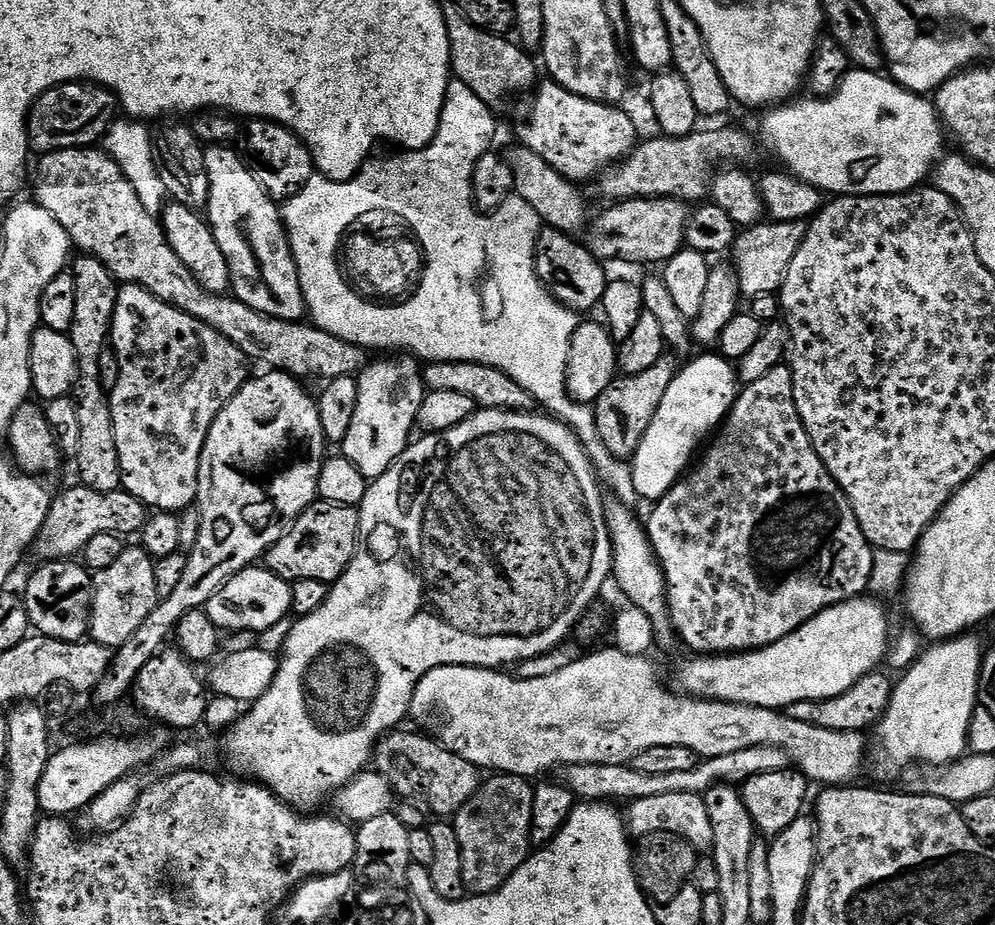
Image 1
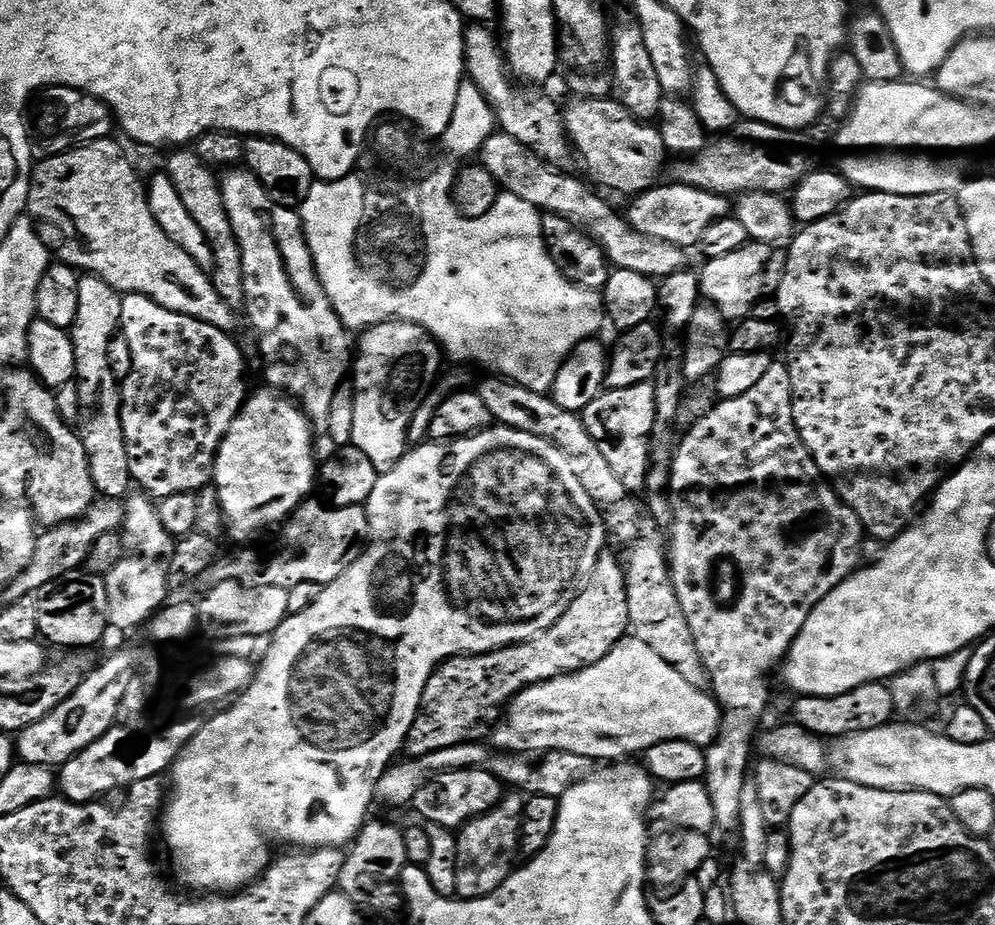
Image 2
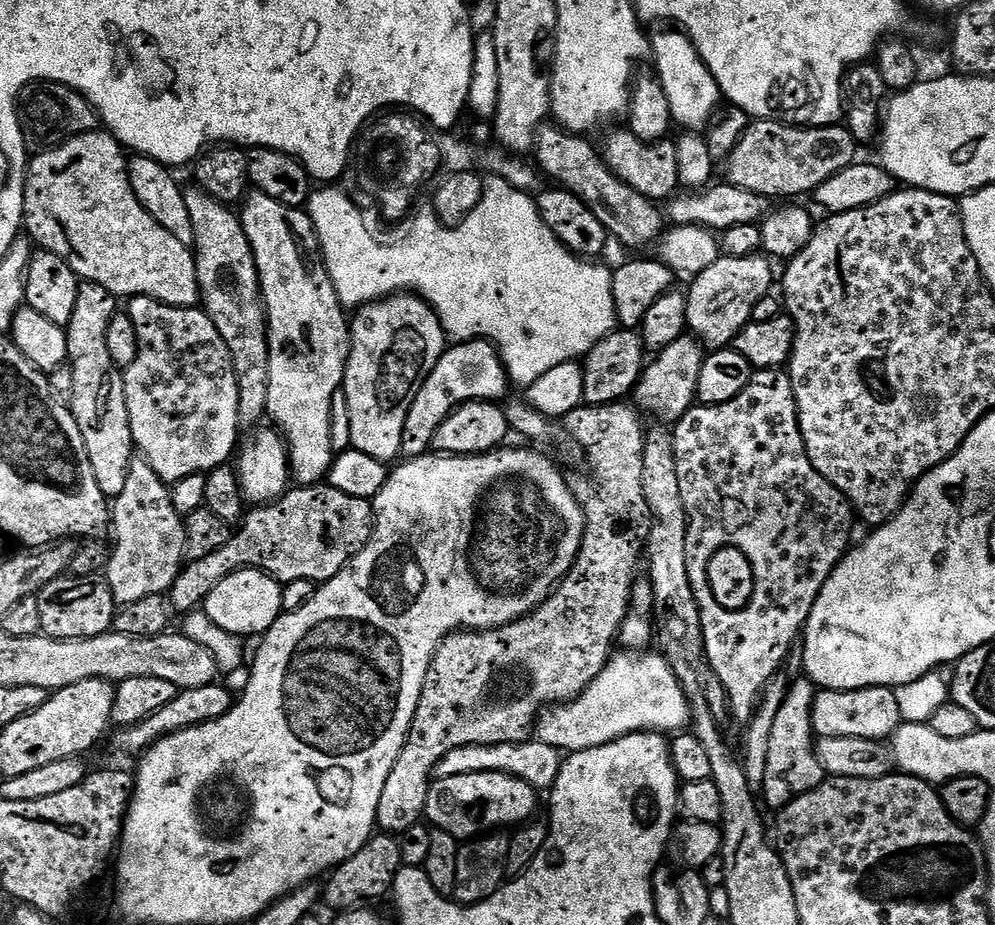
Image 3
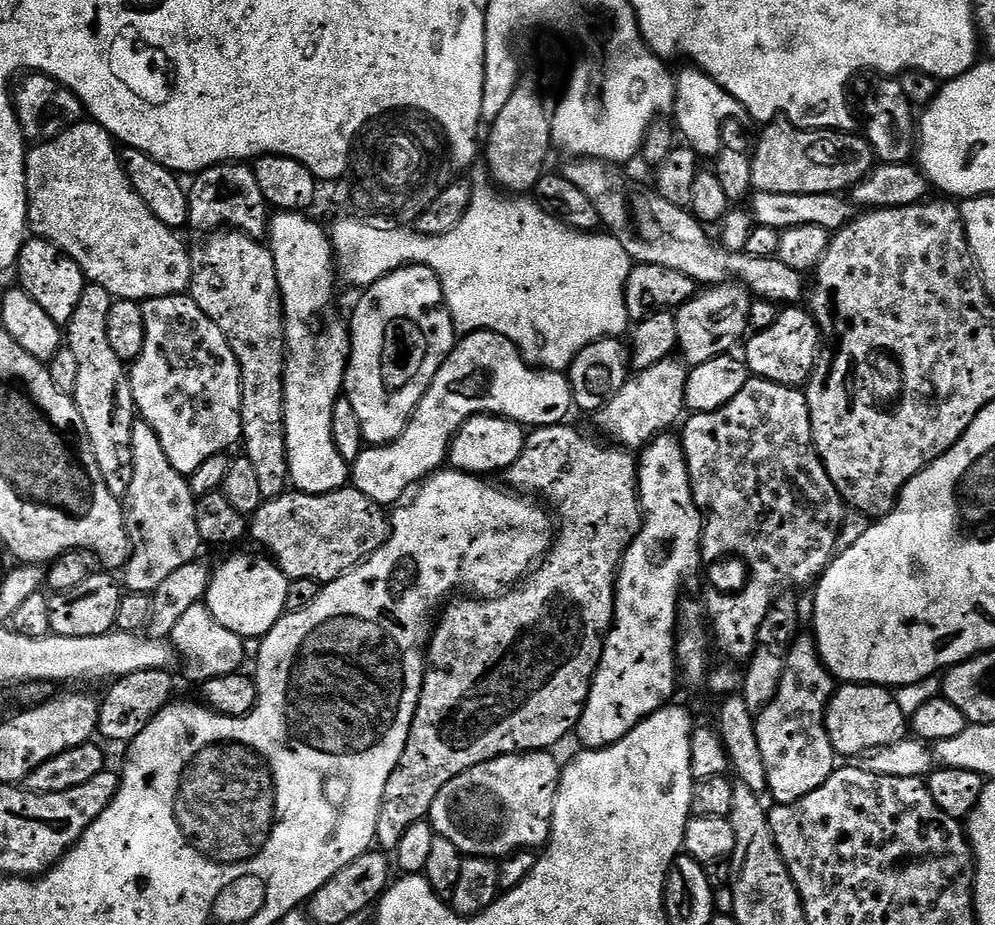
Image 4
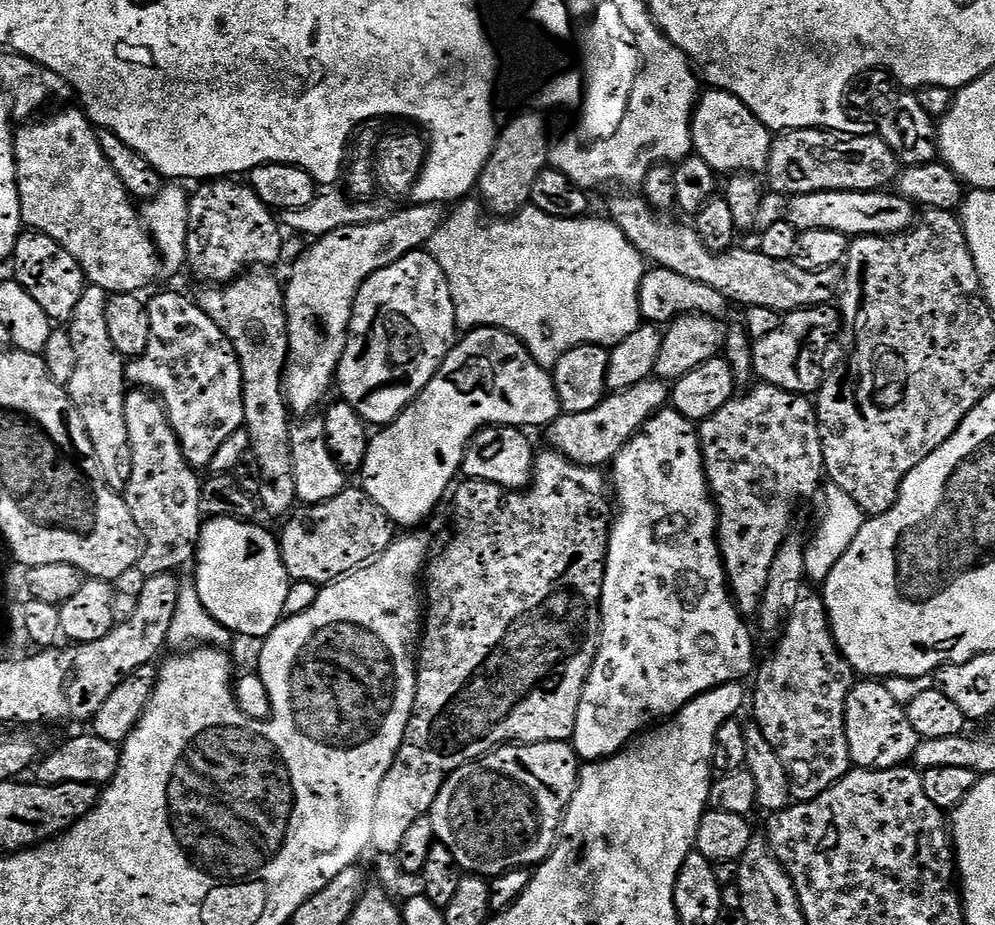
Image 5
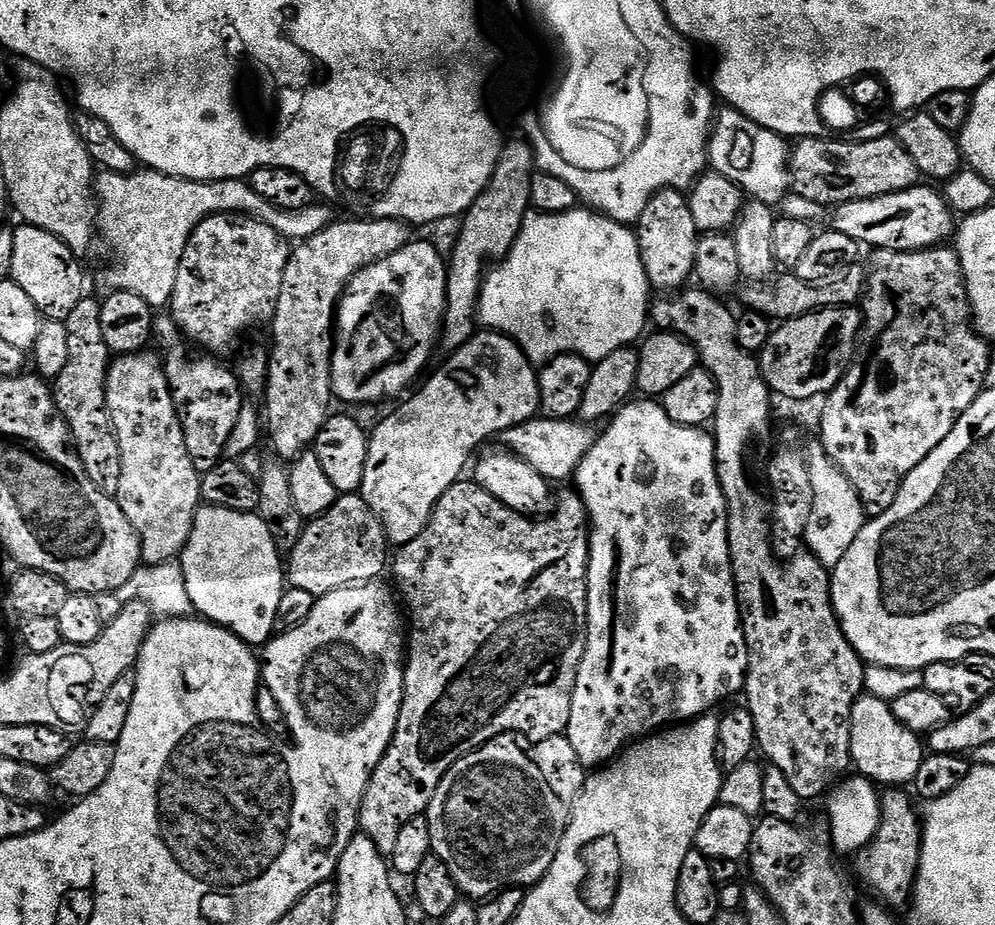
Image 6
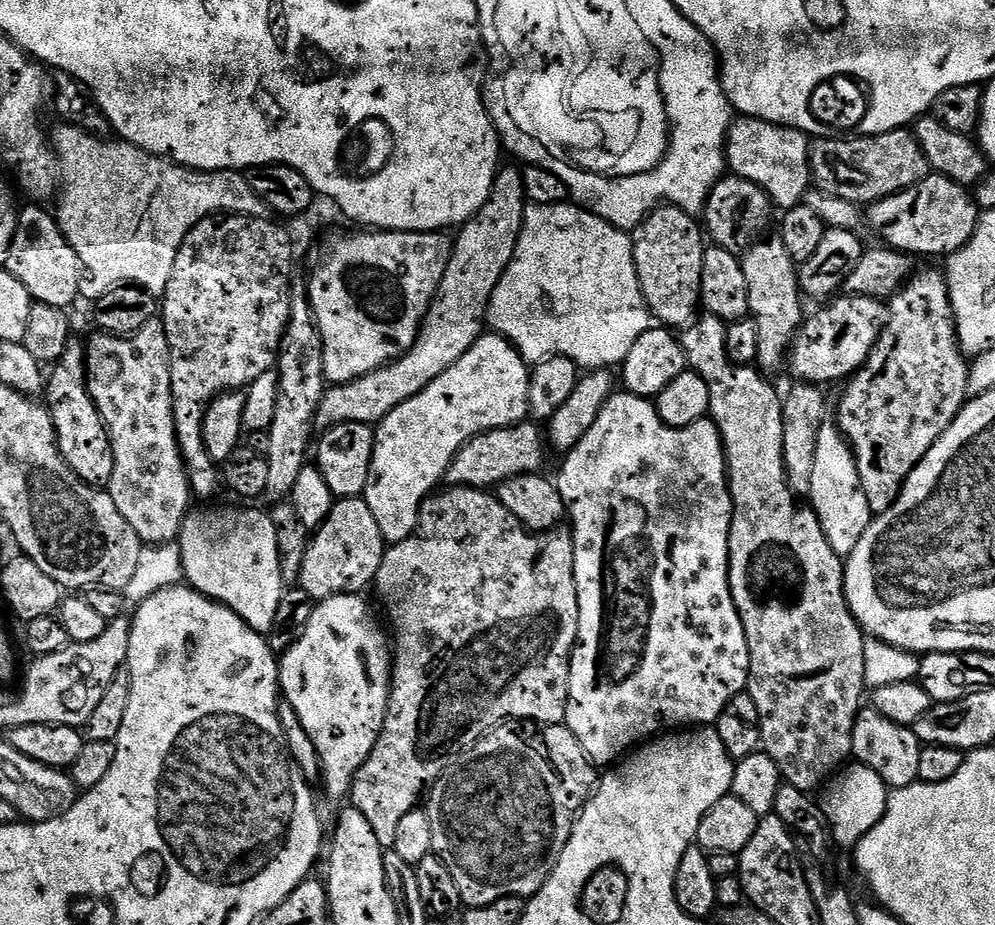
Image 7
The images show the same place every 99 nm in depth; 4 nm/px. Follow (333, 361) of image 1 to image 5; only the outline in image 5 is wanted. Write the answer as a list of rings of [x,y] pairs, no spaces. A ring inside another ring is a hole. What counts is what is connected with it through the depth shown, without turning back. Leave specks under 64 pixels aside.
[[[79,107],[68,108],[65,112],[56,112],[53,116],[45,115],[43,118],[33,119],[31,122],[24,122],[15,129],[14,139],[12,142],[12,154],[16,159],[16,185],[18,186],[18,194],[20,195],[20,218],[25,229],[33,232],[41,232],[50,238],[54,238],[54,242],[58,242],[58,246],[62,246],[62,250],[66,250],[70,254],[70,258],[74,258],[74,262],[80,264],[80,269],[84,272],[84,279],[88,284],[98,286],[106,293],[143,293],[143,288],[155,278],[161,275],[162,265],[160,262],[160,254],[156,251],[156,244],[148,235],[148,230],[144,226],[141,213],[134,205],[133,197],[129,196],[126,186],[122,186],[122,182],[118,178],[118,174],[114,174],[114,166],[110,166],[110,162],[106,162],[106,154],[102,154],[102,146],[96,137],[97,129],[91,120]]]

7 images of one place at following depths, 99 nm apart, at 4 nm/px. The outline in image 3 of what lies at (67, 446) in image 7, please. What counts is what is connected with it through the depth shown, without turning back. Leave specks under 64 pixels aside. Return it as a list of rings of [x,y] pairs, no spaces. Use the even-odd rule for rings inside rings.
[[[81,283],[78,302],[74,305],[74,318],[70,318],[66,325],[68,364],[74,374],[70,407],[78,422],[78,430],[82,430],[82,442],[86,442],[86,454],[90,454],[94,478],[98,478],[102,494],[109,498],[122,494],[126,478],[130,478],[130,466],[134,459],[130,414],[126,410],[124,373],[116,367],[106,344],[107,327],[118,313],[116,304],[117,297],[106,290],[106,286]]]

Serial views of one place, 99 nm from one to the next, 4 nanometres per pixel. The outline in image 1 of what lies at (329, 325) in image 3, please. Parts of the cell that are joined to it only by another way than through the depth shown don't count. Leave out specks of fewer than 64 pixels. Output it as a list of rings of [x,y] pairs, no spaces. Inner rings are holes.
[[[208,146],[205,147],[204,157],[206,174],[210,174],[210,198],[206,219],[218,246],[222,246],[222,254],[226,254],[232,279],[230,288],[235,299],[262,314],[276,316],[279,320],[303,321],[306,316],[304,294],[300,285],[296,259],[288,241],[288,231],[284,229],[281,205],[269,196],[266,189],[258,182],[258,178],[254,178],[254,174],[244,162],[243,155],[235,147]]]

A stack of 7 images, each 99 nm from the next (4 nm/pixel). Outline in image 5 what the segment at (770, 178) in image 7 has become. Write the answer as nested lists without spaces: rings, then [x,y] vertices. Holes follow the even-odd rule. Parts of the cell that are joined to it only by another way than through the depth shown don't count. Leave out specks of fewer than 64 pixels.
[[[708,90],[697,99],[692,114],[692,147],[695,155],[704,159],[713,172],[763,173],[768,167],[773,139],[770,129],[741,100],[730,93]]]

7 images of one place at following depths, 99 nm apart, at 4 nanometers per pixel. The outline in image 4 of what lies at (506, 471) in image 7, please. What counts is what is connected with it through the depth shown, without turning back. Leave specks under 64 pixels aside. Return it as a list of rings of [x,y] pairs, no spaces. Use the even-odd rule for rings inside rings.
[[[669,358],[658,362],[658,366],[650,366],[650,370],[629,375],[622,390],[618,390],[618,394],[610,398],[608,405],[600,409],[595,417],[597,426],[605,432],[603,435],[611,443],[619,447],[629,450],[644,449],[654,437],[665,435],[671,429],[668,427],[685,415],[688,374],[689,369],[679,359]]]

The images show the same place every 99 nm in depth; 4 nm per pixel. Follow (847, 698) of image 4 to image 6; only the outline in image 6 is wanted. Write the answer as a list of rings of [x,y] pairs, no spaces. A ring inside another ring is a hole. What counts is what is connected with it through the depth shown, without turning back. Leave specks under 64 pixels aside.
[[[862,694],[850,714],[850,754],[859,775],[883,786],[908,786],[915,781],[926,755],[926,744],[894,716],[891,703],[880,697]]]

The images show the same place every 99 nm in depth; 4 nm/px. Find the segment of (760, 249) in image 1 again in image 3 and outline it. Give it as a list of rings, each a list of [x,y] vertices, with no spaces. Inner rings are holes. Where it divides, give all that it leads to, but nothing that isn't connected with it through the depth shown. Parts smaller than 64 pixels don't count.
[[[757,254],[746,258],[734,258],[721,255],[709,269],[702,270],[691,281],[692,289],[687,289],[688,305],[686,306],[686,318],[688,319],[688,332],[700,341],[708,350],[719,350],[729,347],[735,341],[736,336],[743,328],[752,323],[754,306],[764,296],[769,295],[772,289],[772,264],[773,261],[767,255]]]

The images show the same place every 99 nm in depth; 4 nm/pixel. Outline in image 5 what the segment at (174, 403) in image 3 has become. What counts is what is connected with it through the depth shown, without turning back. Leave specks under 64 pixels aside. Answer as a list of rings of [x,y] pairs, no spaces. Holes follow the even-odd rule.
[[[160,292],[147,301],[149,314],[149,340],[140,356],[129,359],[126,376],[129,381],[137,380],[137,385],[147,386],[164,406],[170,426],[182,446],[182,454],[197,470],[211,465],[214,453],[230,434],[244,426],[242,406],[242,370],[236,357],[234,346],[222,330],[200,309],[199,303],[180,292]]]

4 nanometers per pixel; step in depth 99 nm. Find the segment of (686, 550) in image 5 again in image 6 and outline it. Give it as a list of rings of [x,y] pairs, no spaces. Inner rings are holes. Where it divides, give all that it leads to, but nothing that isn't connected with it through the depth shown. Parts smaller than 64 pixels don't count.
[[[636,398],[624,405],[615,416],[611,417],[603,425],[604,433],[601,431],[596,437],[594,446],[586,454],[586,458],[582,458],[582,462],[576,468],[574,477],[575,491],[580,493],[584,500],[584,505],[588,511],[588,519],[590,521],[590,558],[588,559],[588,637],[586,638],[586,646],[584,647],[584,657],[580,663],[578,670],[578,678],[574,686],[574,698],[570,706],[570,722],[568,723],[568,731],[566,733],[570,746],[574,746],[574,754],[578,754],[580,763],[585,769],[596,770],[601,766],[607,765],[609,762],[617,759],[625,748],[629,747],[633,742],[651,736],[661,730],[667,729],[669,726],[680,726],[689,720],[696,719],[697,716],[703,716],[713,711],[715,704],[723,702],[727,696],[743,693],[744,679],[748,677],[748,647],[746,646],[746,638],[744,637],[744,622],[740,615],[740,603],[736,601],[736,581],[732,579],[732,559],[730,558],[730,546],[728,545],[728,503],[722,494],[722,486],[718,482],[718,474],[716,473],[716,441],[711,431],[705,430],[703,427],[691,428],[690,426],[682,426],[678,422],[674,422],[670,418],[670,414],[666,414],[663,403],[657,402],[652,398]]]

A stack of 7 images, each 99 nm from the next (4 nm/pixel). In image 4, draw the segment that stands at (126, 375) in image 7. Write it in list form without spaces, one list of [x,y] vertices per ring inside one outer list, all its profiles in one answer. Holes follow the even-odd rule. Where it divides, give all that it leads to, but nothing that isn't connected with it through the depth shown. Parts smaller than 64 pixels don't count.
[[[138,422],[132,427],[132,477],[126,497],[124,509],[124,525],[128,531],[128,541],[132,544],[132,555],[128,557],[128,563],[122,569],[122,584],[129,593],[151,594],[174,574],[181,566],[193,563],[202,548],[198,525],[195,521],[195,506],[197,497],[192,495],[192,488],[188,484],[188,477],[174,470],[170,466],[170,458],[162,450],[162,442],[158,442],[158,434],[149,424]]]

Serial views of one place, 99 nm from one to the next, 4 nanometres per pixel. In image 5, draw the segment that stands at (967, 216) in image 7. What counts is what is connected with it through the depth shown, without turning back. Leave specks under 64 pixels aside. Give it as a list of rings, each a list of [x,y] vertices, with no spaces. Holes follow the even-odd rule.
[[[892,190],[878,192],[815,192],[798,194],[786,204],[786,219],[799,232],[834,230],[838,234],[857,236],[897,236],[911,228],[918,219],[917,205]]]

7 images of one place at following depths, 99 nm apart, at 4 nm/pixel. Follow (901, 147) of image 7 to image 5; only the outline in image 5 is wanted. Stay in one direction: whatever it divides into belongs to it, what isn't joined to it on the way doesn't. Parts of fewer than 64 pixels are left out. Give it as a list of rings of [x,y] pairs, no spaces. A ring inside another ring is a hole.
[[[793,128],[773,139],[766,184],[791,198],[815,192],[878,192],[887,189],[902,165],[879,134],[850,136],[823,128]]]

